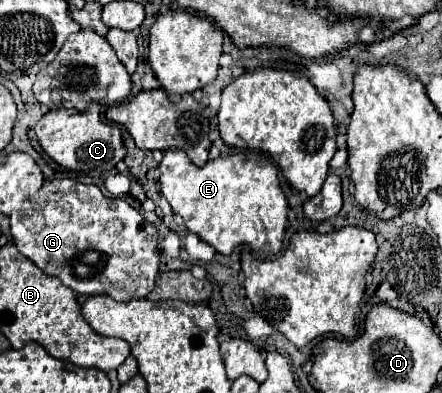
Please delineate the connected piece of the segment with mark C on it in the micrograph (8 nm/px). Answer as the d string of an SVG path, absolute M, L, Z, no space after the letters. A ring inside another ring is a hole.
M90 103L90 107L82 113L70 111L70 109L58 109L48 111L38 125L34 127L36 137L40 141L40 147L46 151L48 157L52 157L58 165L82 171L86 175L102 175L118 165L126 157L126 147L122 141L122 133L118 125L104 123L100 117L100 105Z

